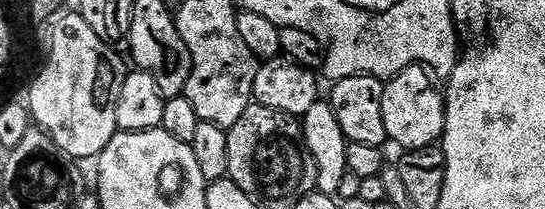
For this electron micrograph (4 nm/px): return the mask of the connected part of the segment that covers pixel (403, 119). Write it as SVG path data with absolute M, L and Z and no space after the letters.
M409 65L385 82L383 98L384 127L387 138L409 151L435 145L446 130L445 102L436 91L429 70L423 65Z

